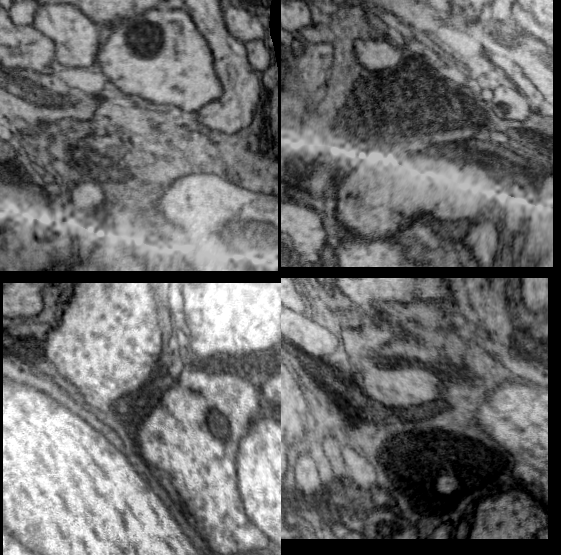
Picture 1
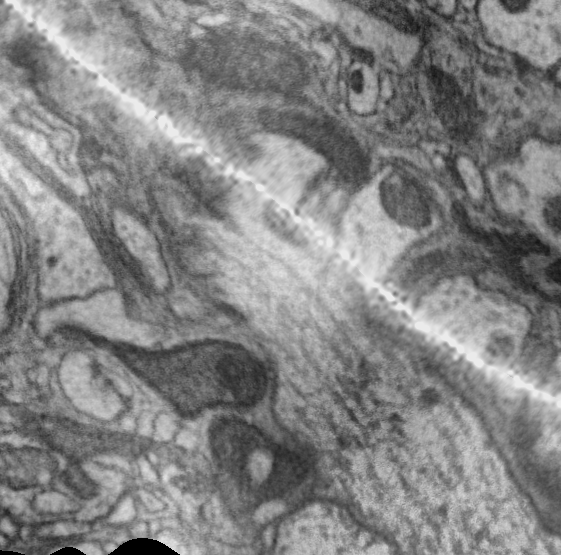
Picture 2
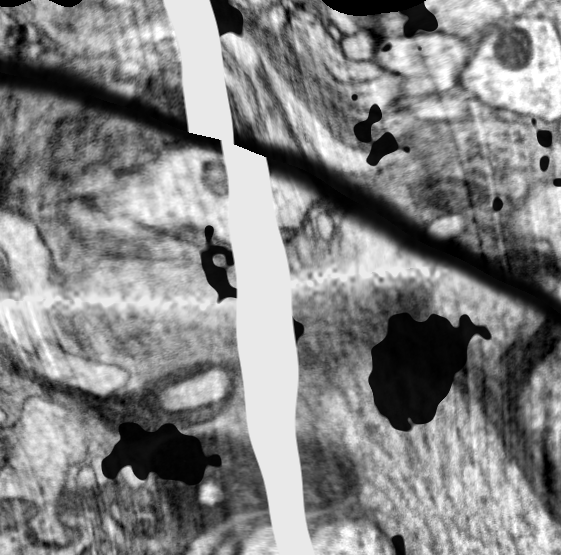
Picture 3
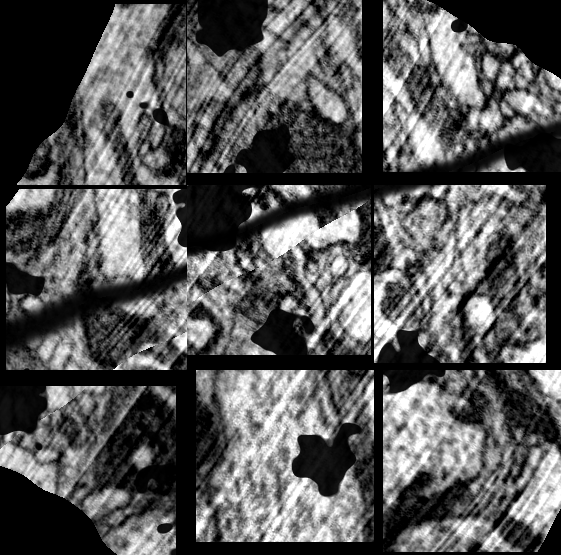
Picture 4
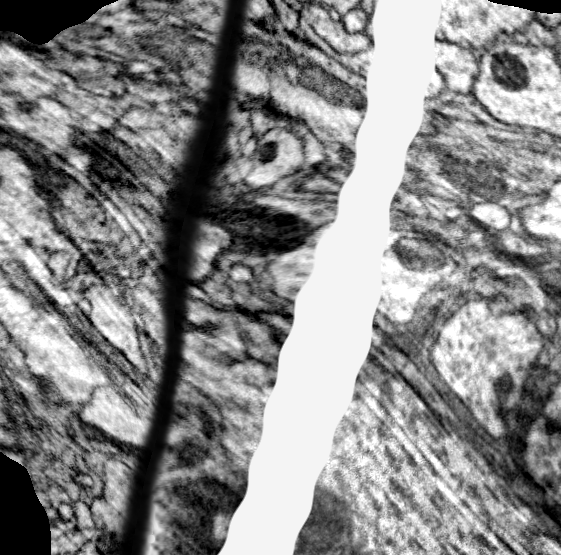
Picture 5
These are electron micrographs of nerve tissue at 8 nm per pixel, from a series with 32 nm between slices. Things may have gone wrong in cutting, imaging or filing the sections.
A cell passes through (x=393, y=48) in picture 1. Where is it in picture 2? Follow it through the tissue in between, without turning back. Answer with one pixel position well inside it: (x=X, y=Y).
(x=209, y=19)

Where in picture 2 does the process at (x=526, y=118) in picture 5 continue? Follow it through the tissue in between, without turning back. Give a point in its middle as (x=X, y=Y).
(x=521, y=7)

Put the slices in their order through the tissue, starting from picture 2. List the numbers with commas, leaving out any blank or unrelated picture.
2, 5, 4, 3, 1

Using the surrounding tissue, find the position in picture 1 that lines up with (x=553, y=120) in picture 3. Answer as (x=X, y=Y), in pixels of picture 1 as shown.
(x=191, y=109)

